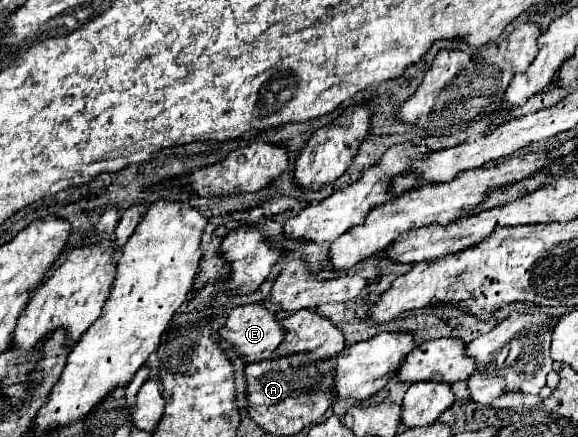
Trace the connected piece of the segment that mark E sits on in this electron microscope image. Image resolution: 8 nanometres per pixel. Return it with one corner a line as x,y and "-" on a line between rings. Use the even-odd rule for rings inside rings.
259,302
259,304
247,304
247,306
233,308
227,318
227,324
219,330
219,334
223,338
227,338
231,342
231,346
237,350
237,354
245,360
245,364
249,364
255,360
269,358
287,332
283,328
283,320
277,318
275,312
269,312
263,302

